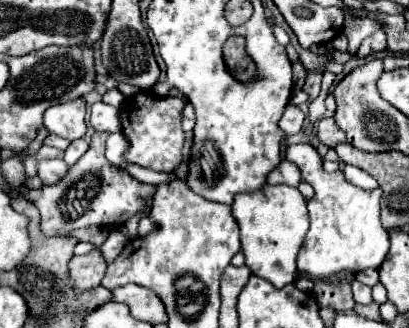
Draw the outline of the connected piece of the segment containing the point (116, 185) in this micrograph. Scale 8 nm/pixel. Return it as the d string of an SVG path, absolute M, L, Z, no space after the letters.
M95 133L89 145L89 151L69 167L69 173L63 181L55 185L43 185L41 189L23 189L25 199L33 201L41 213L41 229L47 237L57 235L57 231L69 233L79 227L99 225L99 227L115 227L123 225L131 215L141 211L139 199L153 197L153 185L143 185L127 175L123 169L111 165L105 155L105 139L109 133Z

